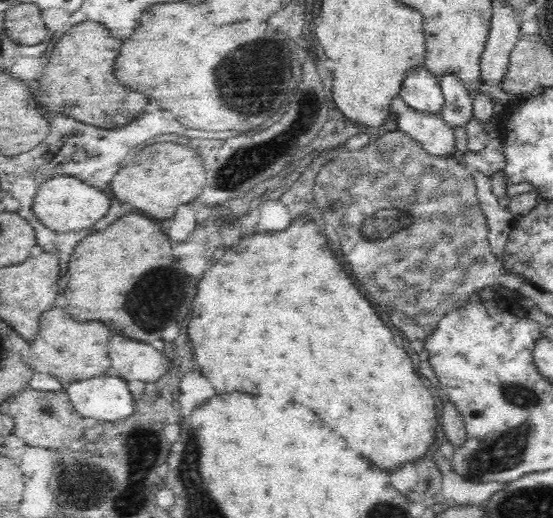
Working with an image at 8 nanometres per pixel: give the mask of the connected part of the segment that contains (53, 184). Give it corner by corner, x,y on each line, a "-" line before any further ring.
57,175
39,185
33,198
33,213
47,228
57,233
69,233
93,226
109,212
111,198
98,186
87,185
75,176

